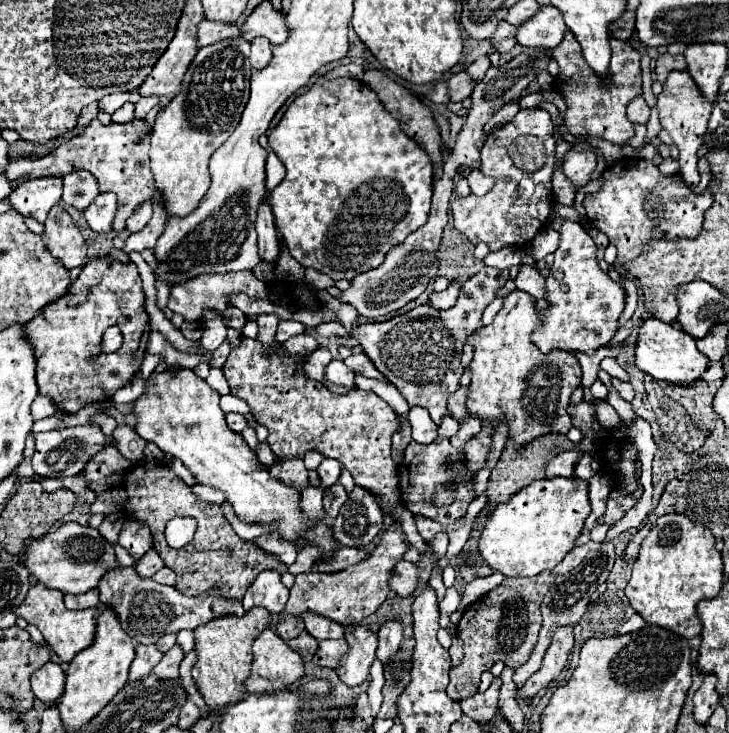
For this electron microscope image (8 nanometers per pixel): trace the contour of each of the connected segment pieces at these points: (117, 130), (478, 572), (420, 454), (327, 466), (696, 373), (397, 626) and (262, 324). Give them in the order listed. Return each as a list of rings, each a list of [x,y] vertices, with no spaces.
[[[93,119],[91,125],[81,135],[59,145],[53,153],[41,159],[9,161],[5,177],[17,179],[21,175],[29,175],[31,179],[37,179],[37,177],[51,177],[51,175],[53,177],[67,175],[75,169],[87,169],[93,173],[103,193],[113,191],[117,195],[113,233],[123,233],[125,219],[137,209],[137,205],[141,205],[147,197],[151,199],[155,195],[155,183],[151,181],[151,171],[149,171],[149,141],[151,141],[151,127],[145,119],[125,123],[125,125],[117,125],[117,123],[101,125],[99,119]]]
[[[463,551],[459,557],[459,561],[455,561],[455,567],[457,567],[457,573],[459,577],[465,581],[465,583],[471,583],[473,579],[477,577],[485,577],[485,575],[491,575],[493,571],[485,565],[485,561],[481,559],[481,555],[477,551]]]
[[[469,417],[461,423],[461,429],[455,437],[451,439],[441,439],[437,437],[433,443],[429,445],[421,445],[411,441],[403,453],[403,461],[399,465],[399,479],[401,479],[401,501],[405,505],[407,511],[411,511],[415,517],[429,517],[433,521],[439,521],[441,525],[449,525],[453,521],[457,521],[459,517],[465,515],[467,505],[473,501],[471,497],[471,487],[473,483],[467,481],[467,485],[459,485],[457,493],[455,493],[455,501],[445,507],[445,509],[437,509],[435,505],[431,505],[431,497],[435,495],[435,485],[443,485],[443,481],[451,481],[451,477],[455,477],[455,473],[459,473],[459,465],[455,465],[455,457],[459,457],[459,449],[463,449],[463,445],[469,441],[469,437],[475,437],[475,433],[479,433],[479,429],[483,429],[481,421],[471,421]]]
[[[323,459],[323,461],[321,461],[317,473],[319,473],[319,477],[321,477],[323,487],[331,487],[331,485],[335,485],[335,483],[339,481],[341,467],[343,467],[343,465],[341,465],[339,461],[335,461],[335,459]]]
[[[647,319],[639,327],[639,339],[635,347],[635,363],[641,371],[649,373],[657,381],[669,381],[673,385],[691,385],[705,373],[709,359],[697,349],[695,339],[681,329],[671,327],[659,319]]]
[[[385,621],[379,629],[379,647],[377,647],[377,659],[387,663],[389,657],[399,649],[399,643],[403,641],[403,625],[401,621]]]
[[[261,313],[257,317],[257,325],[259,325],[259,341],[263,345],[273,345],[275,343],[275,331],[277,331],[277,323],[279,323],[279,317],[275,313]]]

